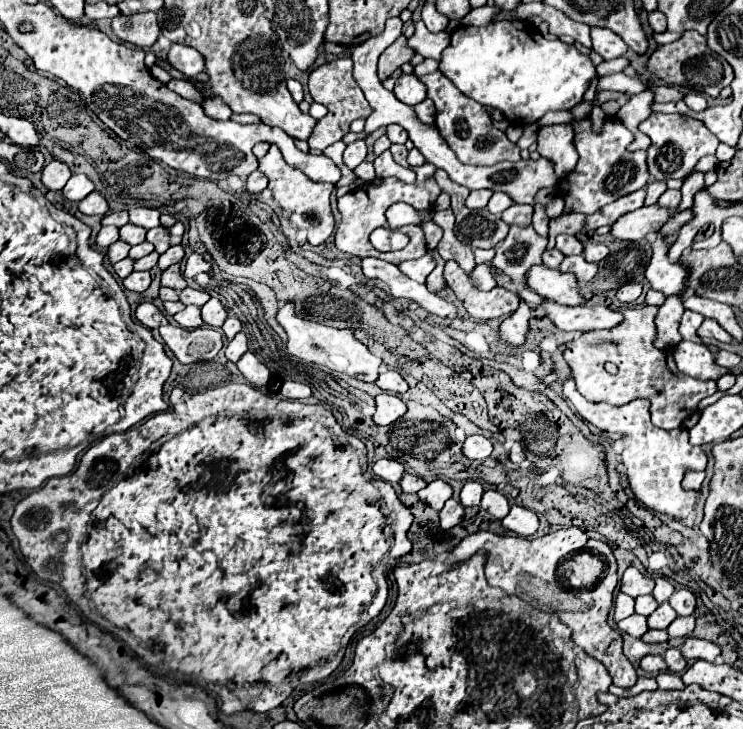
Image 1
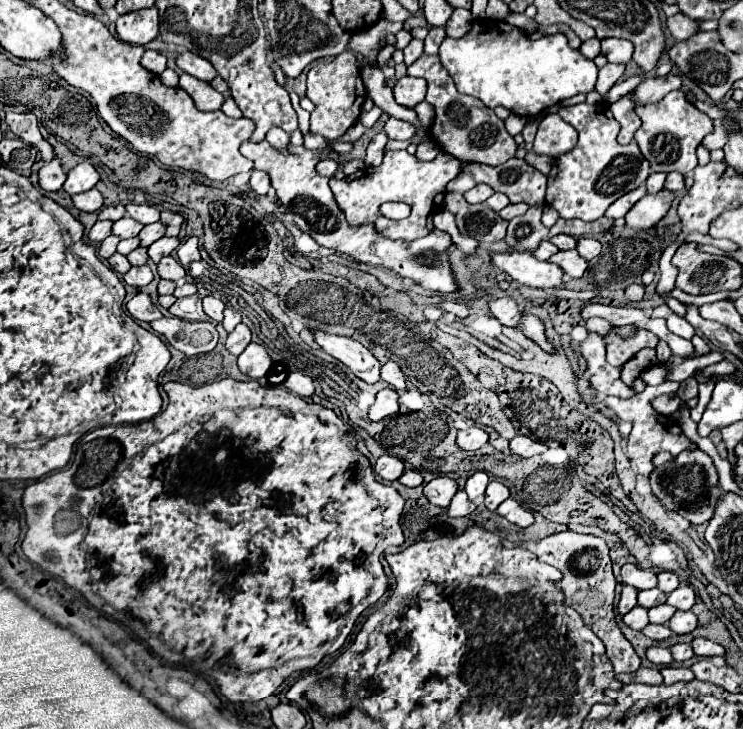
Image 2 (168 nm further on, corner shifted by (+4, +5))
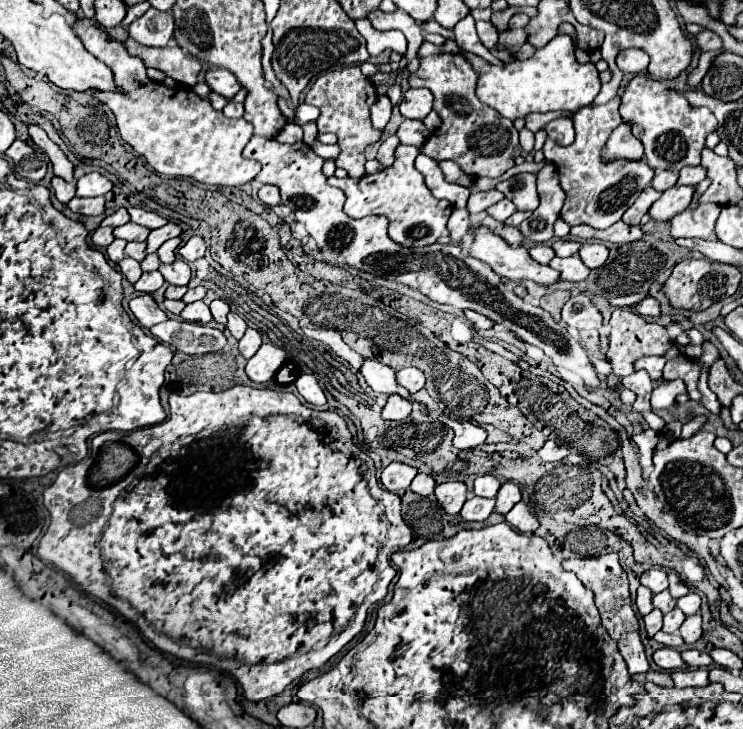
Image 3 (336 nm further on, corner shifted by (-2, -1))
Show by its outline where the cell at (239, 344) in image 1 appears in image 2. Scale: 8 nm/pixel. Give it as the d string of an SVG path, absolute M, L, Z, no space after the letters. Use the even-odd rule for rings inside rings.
M239 323L225 341L225 347L229 353L233 355L241 355L245 351L245 347L251 343L251 329L245 323Z

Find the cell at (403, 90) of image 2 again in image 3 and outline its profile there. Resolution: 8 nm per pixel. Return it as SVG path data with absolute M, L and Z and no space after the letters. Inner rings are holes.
M409 89L403 93L399 111L407 119L425 119L433 105L433 93L429 89Z

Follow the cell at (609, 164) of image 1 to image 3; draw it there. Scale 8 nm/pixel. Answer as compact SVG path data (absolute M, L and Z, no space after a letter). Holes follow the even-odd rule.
M619 97L611 103L597 105L597 107L583 107L575 113L575 141L569 147L559 149L543 149L545 159L555 163L559 171L561 189L565 191L567 199L561 211L561 217L573 225L591 225L595 229L607 229L621 219L621 215L635 203L639 193L651 183L653 169L641 161L625 161L615 159L611 163L603 163L601 153L607 145L611 131L621 123L619 115Z

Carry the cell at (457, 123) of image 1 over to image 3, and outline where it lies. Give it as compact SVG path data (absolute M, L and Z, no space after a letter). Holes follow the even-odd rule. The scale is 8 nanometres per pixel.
M431 55L421 59L421 67L409 75L411 87L427 87L435 95L433 109L443 119L441 127L431 133L421 153L433 159L451 159L467 171L467 175L501 177L515 167L515 157L521 155L521 145L513 121L501 117L491 107L477 101L475 95L477 75L463 57L455 55Z

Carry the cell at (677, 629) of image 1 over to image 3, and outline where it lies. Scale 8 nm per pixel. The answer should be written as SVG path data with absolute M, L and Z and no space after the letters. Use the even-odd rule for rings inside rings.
M691 615L683 621L683 625L679 627L679 635L683 637L685 643L695 643L701 637L703 629L701 629L701 615Z

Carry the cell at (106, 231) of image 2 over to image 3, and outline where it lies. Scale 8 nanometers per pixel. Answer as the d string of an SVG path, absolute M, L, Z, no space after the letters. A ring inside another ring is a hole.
M99 227L95 233L93 233L93 237L91 237L91 241L93 241L93 245L97 245L97 247L107 247L107 245L111 245L113 243L113 229L111 227Z

